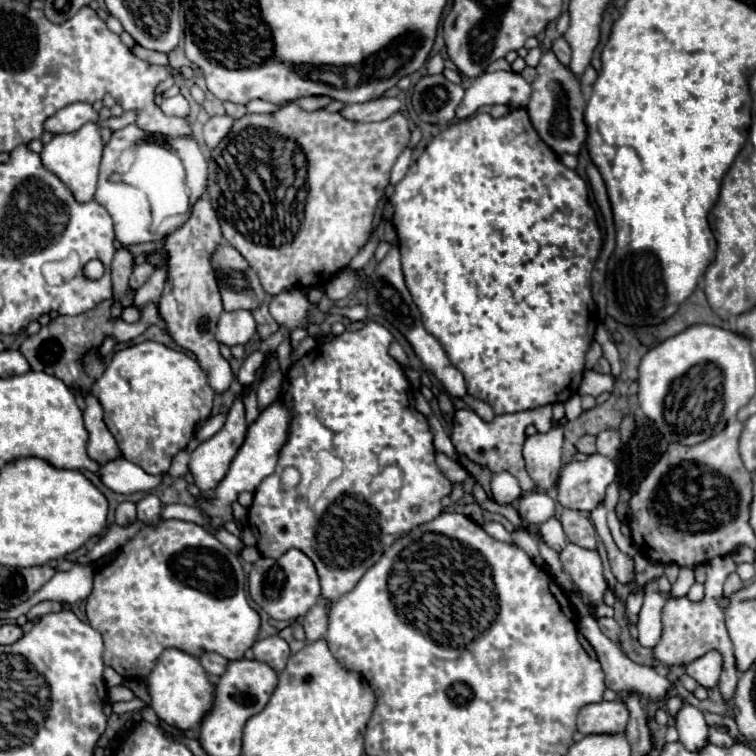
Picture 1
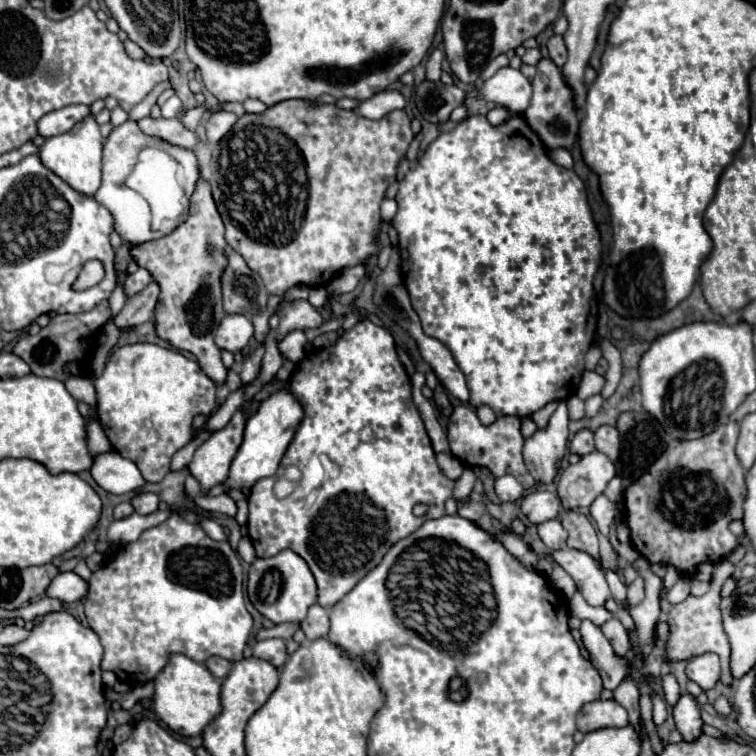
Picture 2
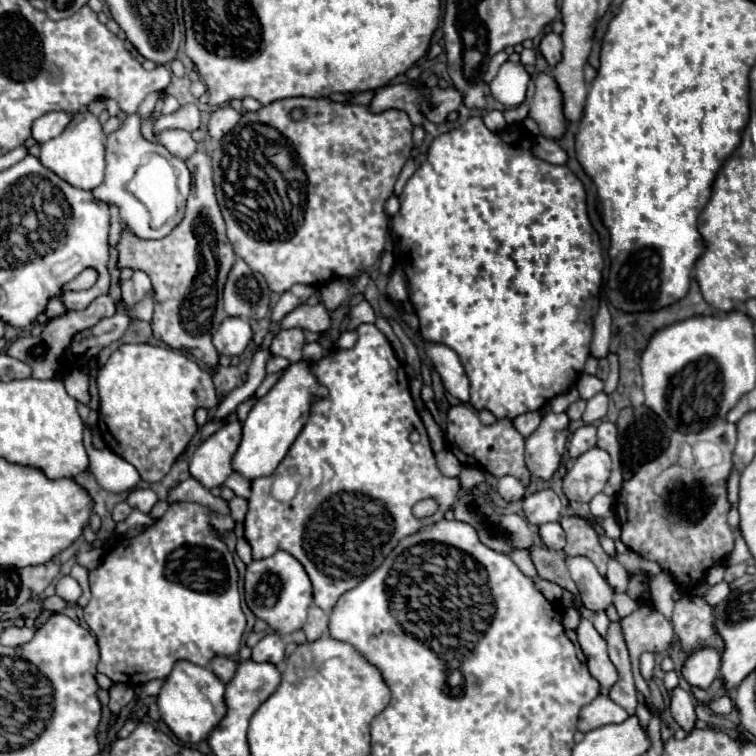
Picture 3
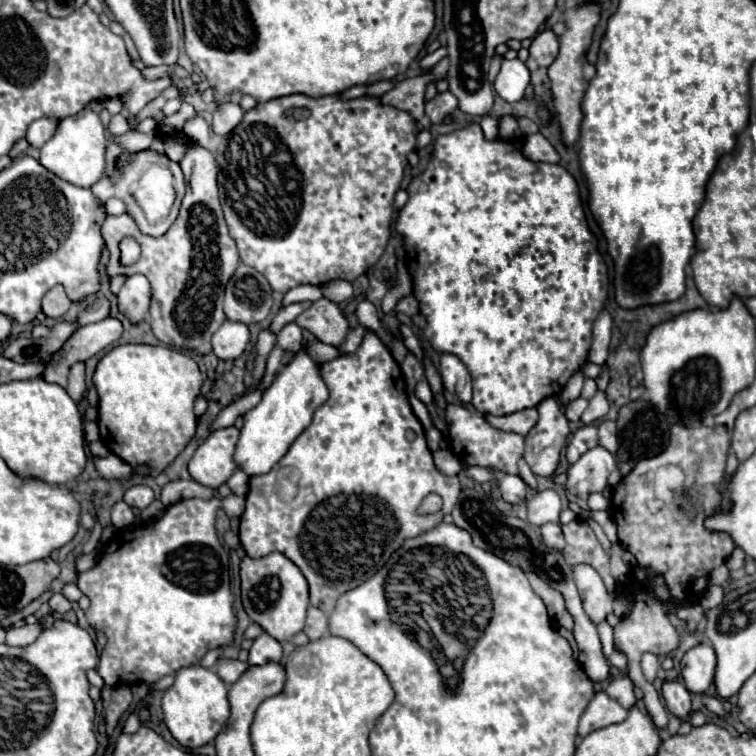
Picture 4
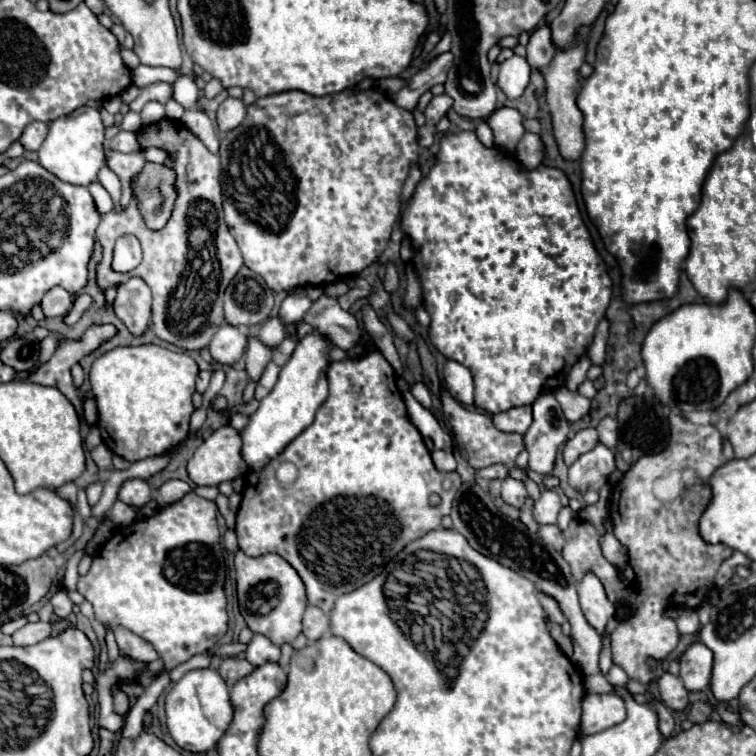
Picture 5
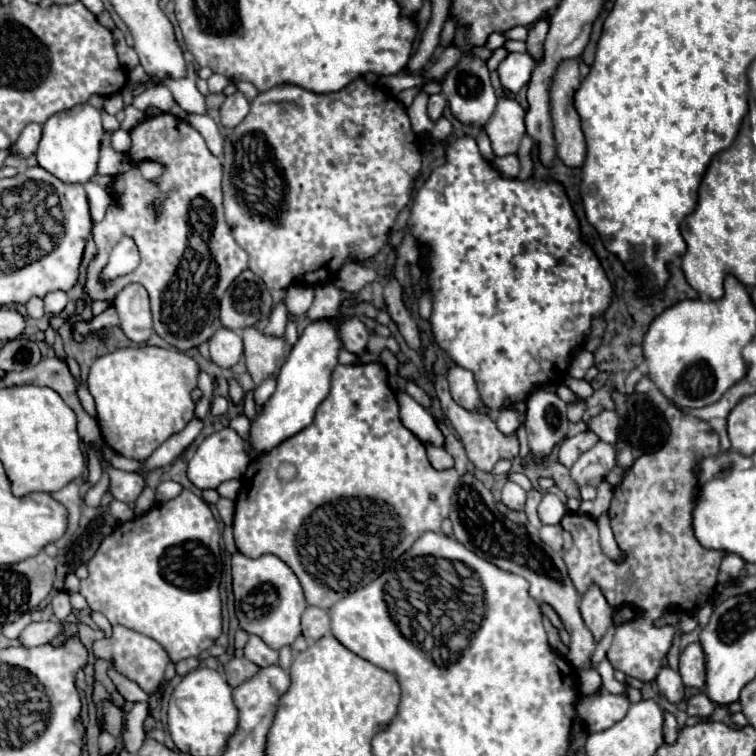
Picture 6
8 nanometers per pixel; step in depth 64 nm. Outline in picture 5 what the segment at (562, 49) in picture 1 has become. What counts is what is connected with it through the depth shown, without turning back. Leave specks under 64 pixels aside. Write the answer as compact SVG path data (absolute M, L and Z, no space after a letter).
M548 26L536 28L530 36L530 42L528 42L526 50L528 50L526 60L532 68L538 68L538 70L546 68L550 64L550 60L554 58L554 54L556 54L556 46L552 42L550 28Z

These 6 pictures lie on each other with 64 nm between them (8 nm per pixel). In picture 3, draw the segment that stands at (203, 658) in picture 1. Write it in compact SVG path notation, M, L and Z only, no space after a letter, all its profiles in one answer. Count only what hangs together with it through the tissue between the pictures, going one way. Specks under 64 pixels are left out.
M216 656L210 660L210 670L222 680L222 682L230 682L234 672L236 672L236 660L232 658L222 658L222 656Z

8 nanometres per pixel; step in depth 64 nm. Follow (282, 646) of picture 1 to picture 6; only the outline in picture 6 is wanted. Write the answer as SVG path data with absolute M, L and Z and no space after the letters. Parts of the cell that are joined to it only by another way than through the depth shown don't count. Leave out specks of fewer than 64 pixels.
M254 634L250 636L248 644L244 646L244 656L260 668L278 662L278 652L268 648L268 644L264 644L264 640L260 640L260 636L254 636Z

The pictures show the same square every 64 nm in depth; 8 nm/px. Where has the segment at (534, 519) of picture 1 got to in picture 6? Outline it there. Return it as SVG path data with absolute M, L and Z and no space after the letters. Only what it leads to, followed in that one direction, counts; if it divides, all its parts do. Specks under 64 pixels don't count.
M544 492L540 504L538 504L538 516L542 520L542 524L558 524L564 516L564 504L560 502L560 498L552 492Z

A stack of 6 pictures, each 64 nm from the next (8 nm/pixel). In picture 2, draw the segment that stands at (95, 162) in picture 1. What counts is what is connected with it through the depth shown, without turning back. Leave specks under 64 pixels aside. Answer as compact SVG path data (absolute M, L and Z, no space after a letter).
M94 116L84 118L76 128L72 128L66 134L48 138L40 148L40 160L48 170L58 174L70 188L76 188L76 192L84 196L94 196L94 192L100 188L102 172L102 134Z

